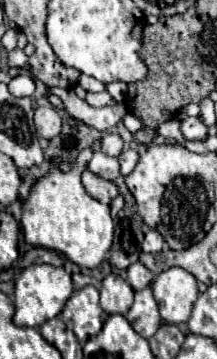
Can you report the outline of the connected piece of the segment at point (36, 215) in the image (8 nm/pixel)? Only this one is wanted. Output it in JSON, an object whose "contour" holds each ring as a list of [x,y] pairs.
{"contour":[[[91,147],[83,149],[77,156],[76,165],[72,167],[70,173],[52,169],[48,175],[38,179],[30,189],[20,221],[28,245],[54,249],[62,253],[68,261],[88,269],[98,267],[104,261],[114,237],[110,207],[90,197],[80,181],[80,173],[86,169],[93,153]]]}

